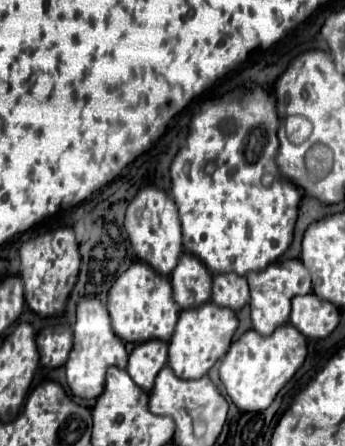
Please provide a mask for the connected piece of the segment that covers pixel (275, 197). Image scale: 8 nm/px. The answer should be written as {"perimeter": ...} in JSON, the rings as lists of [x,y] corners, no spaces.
{"perimeter":[[[249,83],[229,95],[211,99],[189,123],[185,143],[179,147],[169,169],[171,195],[179,209],[185,251],[199,257],[211,273],[235,271],[245,275],[249,271],[263,271],[291,245],[301,189],[293,181],[281,177],[275,161],[279,151],[277,131],[281,123],[283,119],[277,113],[275,95],[257,83]]]}

